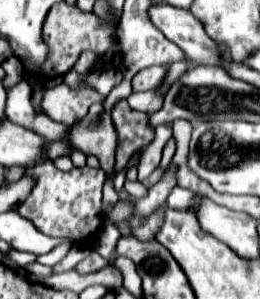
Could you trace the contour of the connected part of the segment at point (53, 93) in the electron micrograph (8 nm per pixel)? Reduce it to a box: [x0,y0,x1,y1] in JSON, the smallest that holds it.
[42,84,106,126]

